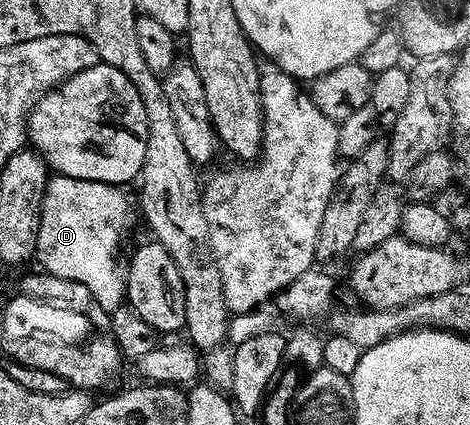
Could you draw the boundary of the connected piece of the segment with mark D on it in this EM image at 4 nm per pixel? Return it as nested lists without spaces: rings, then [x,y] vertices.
[[[56,173],[48,177],[47,186],[43,190],[41,224],[37,232],[34,261],[43,265],[40,266],[42,273],[73,280],[77,284],[85,284],[93,300],[97,300],[97,304],[101,304],[101,308],[108,312],[116,310],[125,302],[125,278],[121,273],[121,262],[119,266],[119,241],[131,226],[133,198],[123,190],[126,189],[122,185],[113,182],[77,180]]]

